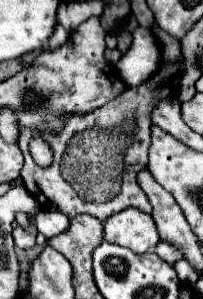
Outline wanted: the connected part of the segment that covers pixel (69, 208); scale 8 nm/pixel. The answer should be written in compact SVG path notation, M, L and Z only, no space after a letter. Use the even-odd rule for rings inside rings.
M151 25L153 35L157 37L161 45L161 65L159 71L139 87L125 89L123 95L115 97L111 103L87 113L87 115L63 115L63 131L55 135L55 131L49 133L47 143L55 151L53 165L49 169L41 169L31 153L29 153L29 139L37 137L37 131L31 127L21 129L19 135L19 149L23 151L25 165L21 171L21 179L27 187L27 191L39 201L39 191L45 195L47 203L57 205L61 213L67 217L75 217L81 213L89 213L97 217L99 221L105 221L113 213L119 213L127 207L137 207L145 213L151 213L151 205L147 201L147 195L137 183L137 173L147 167L147 151L151 145L151 111L157 107L159 99L163 97L175 97L177 93L177 81L181 79L185 71L185 61L181 53L181 41L173 35L167 35L157 25ZM105 159L123 159L123 163L117 161L105 161ZM113 165L123 165L121 169L121 191L113 191ZM115 193L115 197L113 197Z

